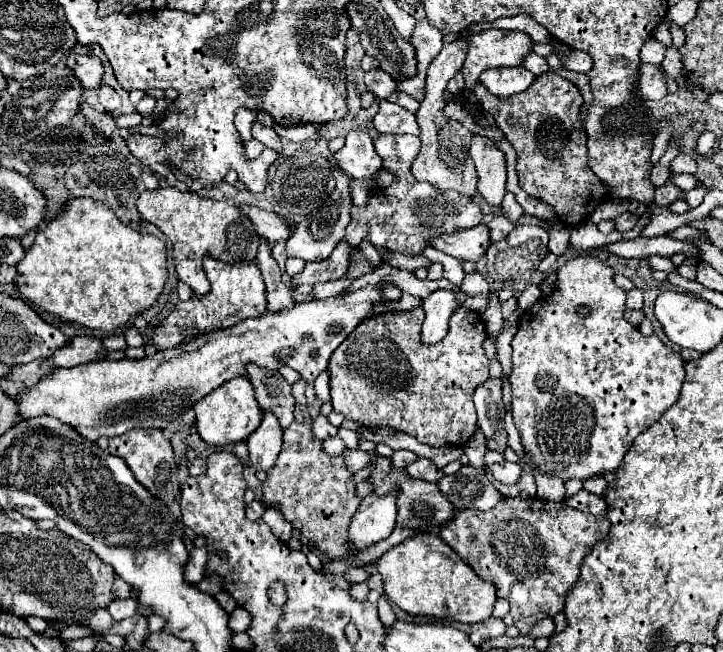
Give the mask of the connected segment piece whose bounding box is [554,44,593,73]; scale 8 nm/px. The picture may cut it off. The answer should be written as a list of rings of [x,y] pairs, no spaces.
[[[560,44],[554,48],[554,52],[566,56],[566,60],[564,60],[564,68],[568,68],[568,70],[587,73],[592,68],[593,59],[586,52],[570,50],[570,48],[564,48],[564,46],[560,46]]]

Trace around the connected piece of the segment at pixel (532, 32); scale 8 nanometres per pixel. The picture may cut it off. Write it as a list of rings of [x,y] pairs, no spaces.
[[[520,14],[516,18],[498,18],[492,22],[492,28],[504,28],[504,30],[520,30],[526,32],[534,42],[548,42],[548,30],[540,26],[534,18],[528,18],[528,14]]]

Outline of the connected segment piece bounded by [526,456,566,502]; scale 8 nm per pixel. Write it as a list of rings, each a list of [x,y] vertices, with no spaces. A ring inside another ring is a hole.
[[[526,456],[526,462],[528,466],[534,470],[534,478],[536,478],[536,486],[538,486],[538,496],[542,500],[556,500],[560,502],[566,494],[564,494],[564,482],[560,478],[554,478],[554,476],[544,476],[544,474],[538,474],[538,470],[534,468],[530,456]]]

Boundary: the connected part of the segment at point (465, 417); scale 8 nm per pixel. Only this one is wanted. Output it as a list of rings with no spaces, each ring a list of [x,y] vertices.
[[[458,306],[450,316],[450,330],[434,346],[422,344],[422,322],[424,310],[400,310],[400,314],[378,314],[360,322],[356,330],[334,350],[328,362],[330,374],[330,394],[332,406],[346,420],[362,424],[366,428],[392,426],[408,436],[414,436],[420,444],[434,448],[440,446],[464,446],[476,432],[476,408],[472,404],[472,394],[478,384],[488,378],[488,358],[484,352],[486,326],[478,312]]]

